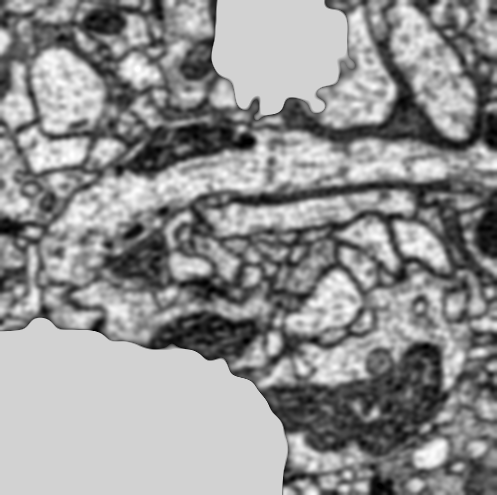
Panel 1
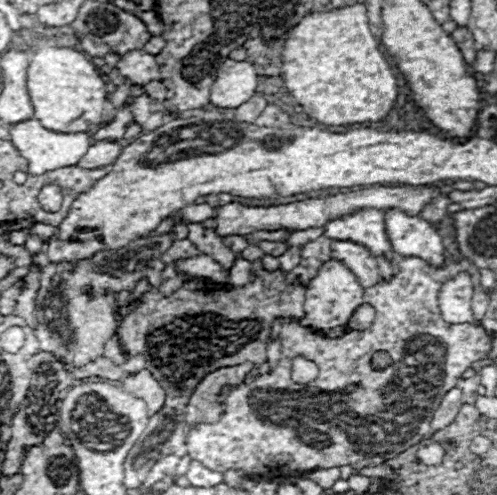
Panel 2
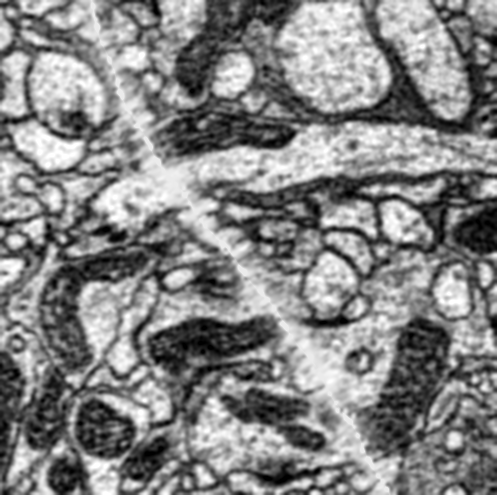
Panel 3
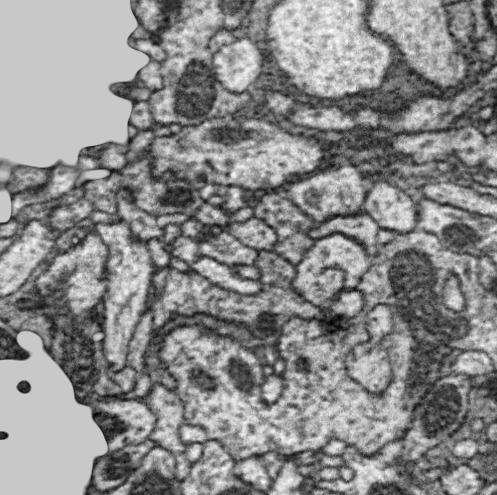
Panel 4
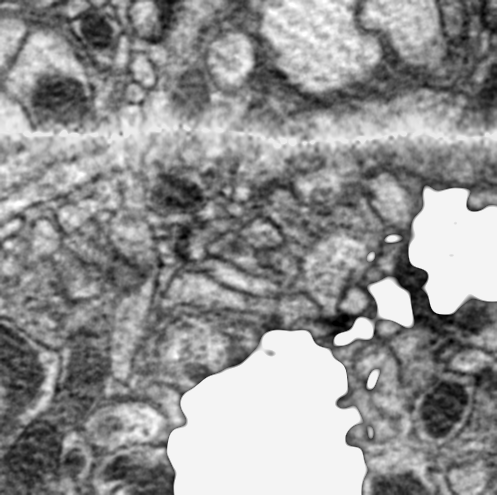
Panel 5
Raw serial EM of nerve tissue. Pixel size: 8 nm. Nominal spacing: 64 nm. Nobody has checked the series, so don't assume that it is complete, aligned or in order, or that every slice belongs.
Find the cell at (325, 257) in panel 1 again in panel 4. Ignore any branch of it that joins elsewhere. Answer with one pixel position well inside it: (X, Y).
(293, 226)

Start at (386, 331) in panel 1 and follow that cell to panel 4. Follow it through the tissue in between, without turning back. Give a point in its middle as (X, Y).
(221, 384)

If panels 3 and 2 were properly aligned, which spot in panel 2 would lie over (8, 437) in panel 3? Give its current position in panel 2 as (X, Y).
(5, 432)

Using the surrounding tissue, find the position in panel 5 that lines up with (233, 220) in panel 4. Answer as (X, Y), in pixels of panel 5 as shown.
(239, 219)

